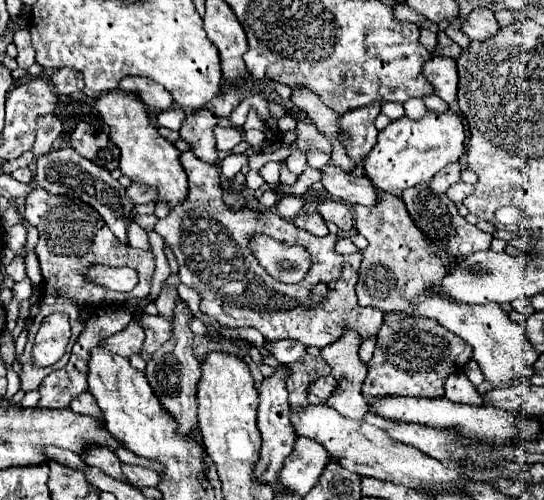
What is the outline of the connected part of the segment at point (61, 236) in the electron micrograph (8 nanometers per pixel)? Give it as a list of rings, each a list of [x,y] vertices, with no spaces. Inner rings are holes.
[[[34,188],[28,196],[26,196],[26,212],[24,212],[24,218],[38,228],[40,232],[40,240],[38,240],[38,246],[36,246],[36,252],[38,252],[38,260],[40,260],[40,268],[42,268],[42,276],[44,276],[44,282],[42,282],[42,288],[44,288],[44,294],[42,294],[42,310],[40,314],[34,318],[34,324],[30,328],[30,336],[28,336],[28,344],[24,348],[24,352],[16,358],[20,364],[22,364],[22,372],[20,372],[20,386],[24,392],[28,390],[38,390],[42,380],[50,374],[50,368],[36,368],[32,364],[32,358],[30,358],[30,348],[32,348],[32,340],[40,328],[40,322],[52,314],[52,312],[64,312],[68,314],[70,318],[70,326],[72,326],[72,338],[70,338],[70,346],[68,346],[68,352],[62,356],[62,360],[58,360],[52,368],[62,368],[68,364],[70,360],[70,348],[72,344],[76,342],[78,334],[84,330],[84,322],[80,320],[80,310],[84,306],[100,306],[102,302],[108,302],[108,304],[124,304],[128,298],[146,298],[150,296],[150,286],[152,286],[152,276],[154,276],[154,254],[152,252],[146,252],[146,250],[136,250],[132,246],[124,246],[118,242],[118,238],[110,232],[110,228],[106,226],[106,222],[102,220],[102,216],[88,204],[84,204],[82,200],[78,198],[72,198],[72,196],[54,196],[50,192],[46,192],[44,188]],[[94,264],[102,264],[102,266],[130,266],[134,268],[138,274],[140,274],[140,284],[130,292],[130,294],[120,294],[120,292],[112,292],[112,290],[106,290],[102,286],[98,286],[96,282],[92,282],[88,276],[86,276],[86,270]]]

